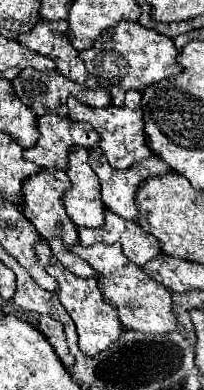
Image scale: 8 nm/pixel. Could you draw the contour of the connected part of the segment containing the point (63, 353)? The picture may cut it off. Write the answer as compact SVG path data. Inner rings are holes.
M42 316L40 318L40 332L50 340L50 344L54 346L56 354L60 356L62 364L64 366L72 366L74 364L74 356L70 354L68 350L68 344L66 344L66 334L64 334L64 328L58 320L50 318L50 316Z

